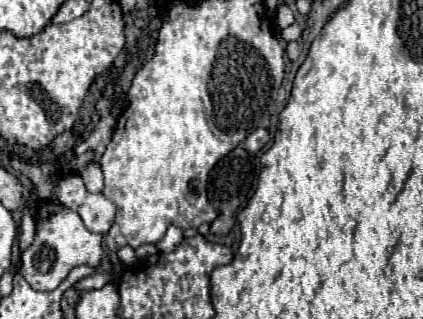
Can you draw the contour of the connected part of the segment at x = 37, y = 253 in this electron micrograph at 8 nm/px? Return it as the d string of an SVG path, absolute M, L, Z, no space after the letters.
M40 202L36 218L36 238L30 248L22 252L20 274L28 280L34 290L54 290L76 266L98 268L104 256L102 234L92 234L86 230L82 218L62 204Z

